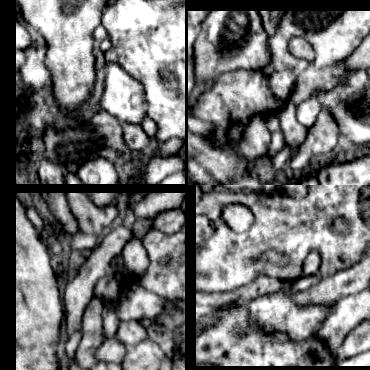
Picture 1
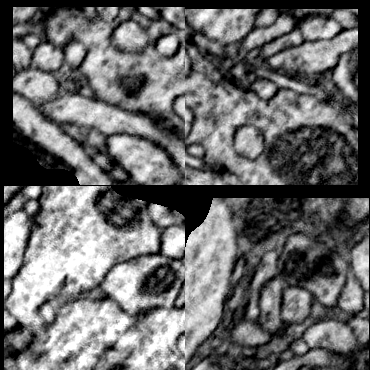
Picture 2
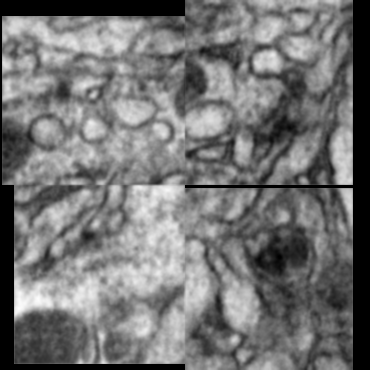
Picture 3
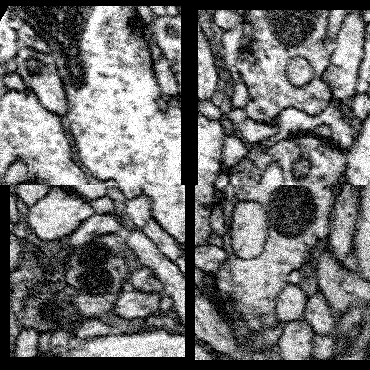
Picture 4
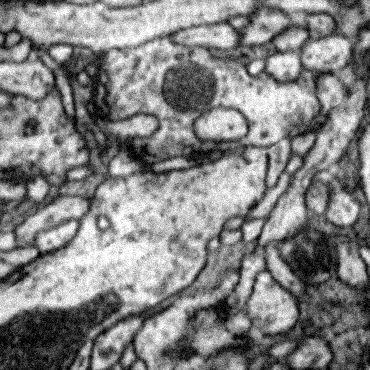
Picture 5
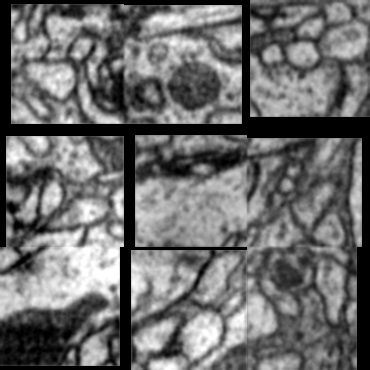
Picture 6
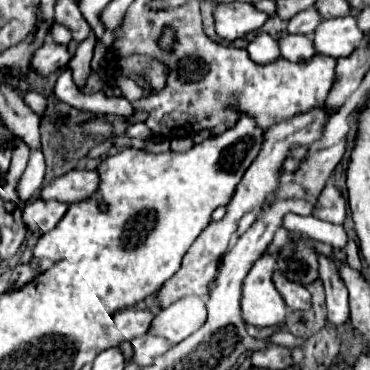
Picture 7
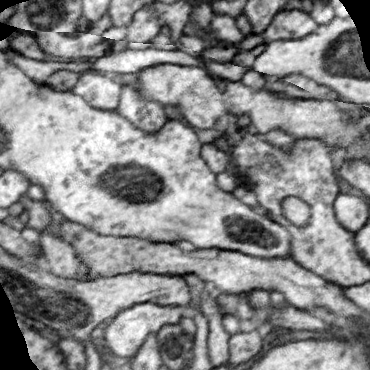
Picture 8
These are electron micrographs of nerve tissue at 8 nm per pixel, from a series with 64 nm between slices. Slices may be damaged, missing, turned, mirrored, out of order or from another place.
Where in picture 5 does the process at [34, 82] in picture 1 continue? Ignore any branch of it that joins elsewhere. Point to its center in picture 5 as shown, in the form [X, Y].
[312, 354]

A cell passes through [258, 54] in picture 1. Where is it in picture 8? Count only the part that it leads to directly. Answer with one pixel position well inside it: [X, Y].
[7, 190]

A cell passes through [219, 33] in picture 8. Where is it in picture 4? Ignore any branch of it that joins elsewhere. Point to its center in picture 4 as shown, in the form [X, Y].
[341, 76]

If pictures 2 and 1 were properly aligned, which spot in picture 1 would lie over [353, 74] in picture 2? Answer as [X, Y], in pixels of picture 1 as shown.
[363, 119]

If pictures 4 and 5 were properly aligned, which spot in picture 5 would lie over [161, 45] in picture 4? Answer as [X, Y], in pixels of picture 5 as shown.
[40, 243]

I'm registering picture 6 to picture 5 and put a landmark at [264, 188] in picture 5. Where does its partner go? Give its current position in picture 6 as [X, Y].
[248, 207]

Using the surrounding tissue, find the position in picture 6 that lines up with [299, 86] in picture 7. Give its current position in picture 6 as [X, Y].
[312, 92]

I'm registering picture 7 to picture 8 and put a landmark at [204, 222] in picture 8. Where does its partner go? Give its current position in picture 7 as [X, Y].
[207, 183]

